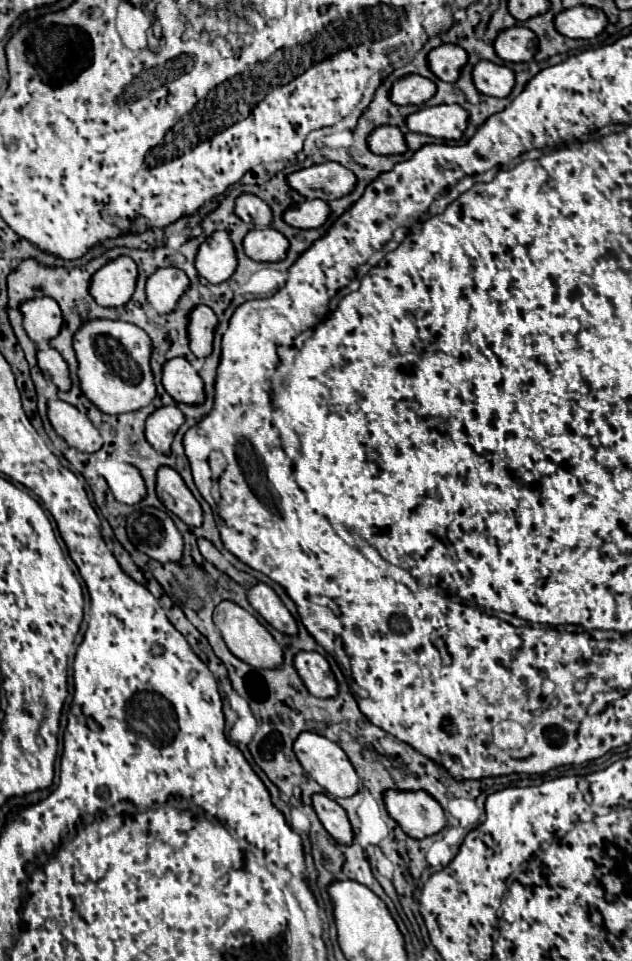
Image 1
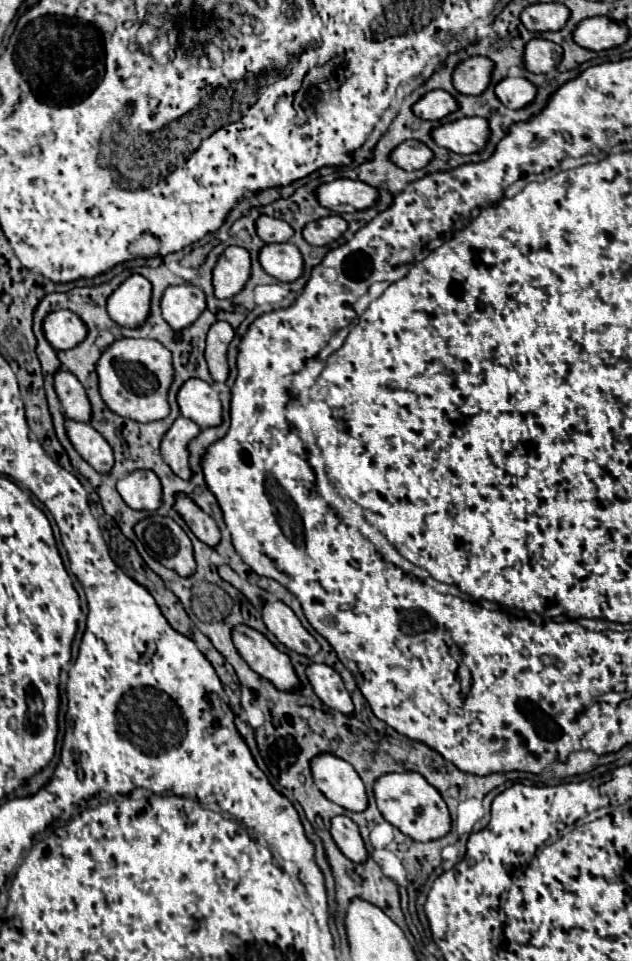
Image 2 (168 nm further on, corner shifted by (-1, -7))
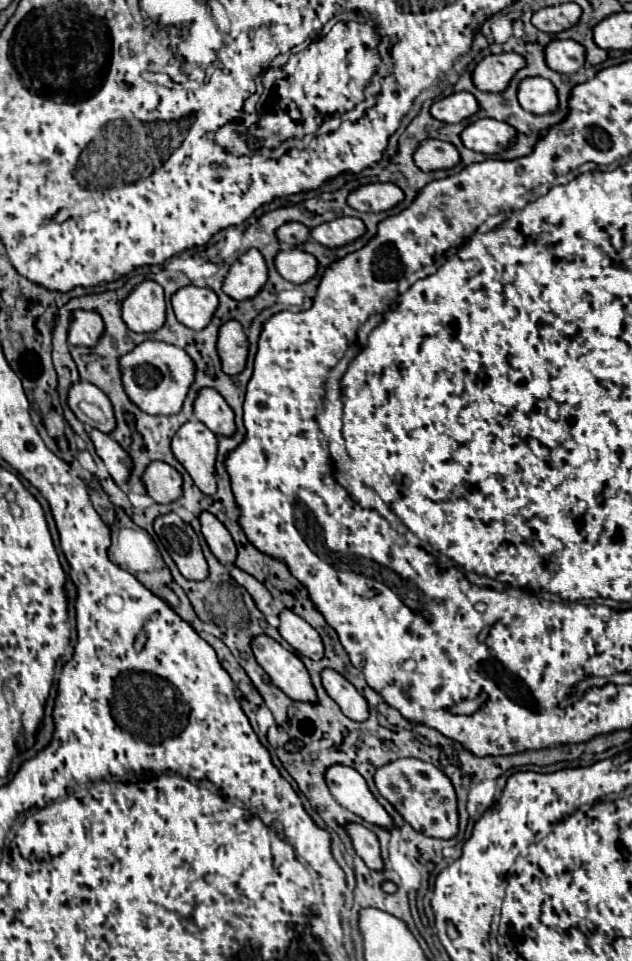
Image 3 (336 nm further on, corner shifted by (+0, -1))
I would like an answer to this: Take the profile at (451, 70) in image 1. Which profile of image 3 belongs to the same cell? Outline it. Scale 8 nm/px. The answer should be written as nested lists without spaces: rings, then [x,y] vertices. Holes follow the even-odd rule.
[[[494,54],[486,56],[474,70],[472,78],[480,90],[504,92],[510,86],[514,74],[526,66],[526,58],[520,54]]]

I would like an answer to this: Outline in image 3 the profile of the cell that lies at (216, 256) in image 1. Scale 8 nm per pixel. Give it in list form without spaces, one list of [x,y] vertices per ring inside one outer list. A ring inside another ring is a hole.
[[[250,248],[230,266],[230,272],[222,288],[230,298],[246,300],[254,298],[254,294],[262,290],[266,278],[268,278],[268,266],[264,256],[256,248]]]

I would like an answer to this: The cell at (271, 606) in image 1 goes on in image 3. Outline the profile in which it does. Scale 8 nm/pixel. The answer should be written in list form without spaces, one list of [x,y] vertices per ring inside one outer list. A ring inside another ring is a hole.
[[[282,610],[280,614],[280,634],[282,638],[300,654],[312,658],[312,660],[322,660],[324,656],[324,644],[320,634],[300,616],[296,616],[290,610]]]

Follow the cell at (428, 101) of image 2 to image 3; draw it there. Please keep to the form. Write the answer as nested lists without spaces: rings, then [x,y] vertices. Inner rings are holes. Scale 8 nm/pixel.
[[[458,92],[448,98],[442,98],[432,104],[432,116],[436,120],[448,122],[448,124],[458,124],[470,116],[474,116],[480,110],[478,100],[470,92]]]

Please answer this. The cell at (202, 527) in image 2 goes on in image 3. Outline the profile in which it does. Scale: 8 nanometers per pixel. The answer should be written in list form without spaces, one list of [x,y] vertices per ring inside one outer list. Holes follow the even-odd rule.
[[[204,512],[200,516],[200,522],[202,522],[202,534],[204,534],[212,554],[222,564],[234,564],[238,550],[236,550],[236,544],[232,540],[230,532],[224,528],[224,524],[216,516],[212,516],[210,512]]]

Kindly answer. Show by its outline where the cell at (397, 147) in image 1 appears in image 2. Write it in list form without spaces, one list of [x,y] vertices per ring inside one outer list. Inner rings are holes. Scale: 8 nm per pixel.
[[[405,140],[403,144],[391,150],[391,162],[395,162],[399,168],[407,172],[423,168],[431,158],[433,158],[433,152],[417,140]]]

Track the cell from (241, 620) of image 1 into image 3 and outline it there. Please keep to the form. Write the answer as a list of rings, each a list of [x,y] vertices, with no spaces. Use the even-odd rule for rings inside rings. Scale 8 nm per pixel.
[[[262,634],[252,640],[252,650],[258,664],[266,670],[270,680],[296,702],[318,702],[310,674],[302,660],[282,648],[276,640]]]

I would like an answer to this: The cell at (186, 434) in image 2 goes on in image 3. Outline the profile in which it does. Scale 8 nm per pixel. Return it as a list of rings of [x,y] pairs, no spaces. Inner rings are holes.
[[[190,420],[174,436],[172,452],[204,494],[216,494],[218,436],[214,432],[210,432],[202,422]]]

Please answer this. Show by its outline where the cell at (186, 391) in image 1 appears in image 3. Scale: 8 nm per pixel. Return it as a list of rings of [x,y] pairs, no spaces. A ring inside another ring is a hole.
[[[210,388],[200,390],[194,402],[194,414],[218,436],[232,436],[236,432],[234,410],[226,404],[226,400],[216,390]]]

